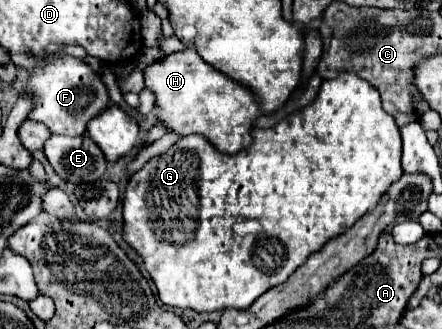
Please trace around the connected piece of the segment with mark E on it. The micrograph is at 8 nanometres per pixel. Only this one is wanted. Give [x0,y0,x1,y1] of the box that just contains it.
[44,136,106,184]

